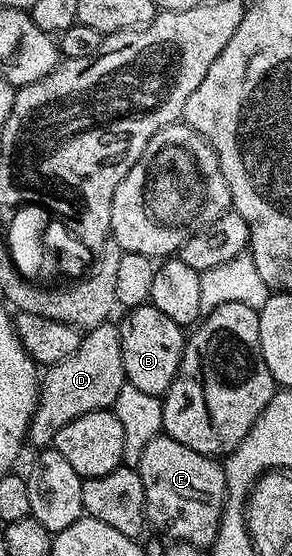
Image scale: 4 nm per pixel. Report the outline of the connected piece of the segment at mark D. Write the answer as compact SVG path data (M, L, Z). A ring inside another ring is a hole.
M109 322L87 329L81 335L78 350L74 350L70 358L62 358L62 362L51 365L45 372L48 373L43 373L40 381L40 396L36 399L36 409L28 427L27 443L33 444L36 450L49 447L54 434L58 434L66 422L74 422L74 418L82 418L82 414L113 407L126 383L119 327Z

